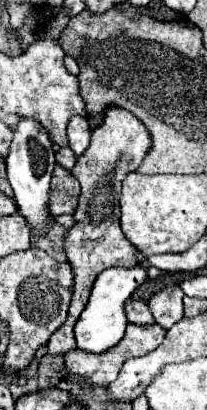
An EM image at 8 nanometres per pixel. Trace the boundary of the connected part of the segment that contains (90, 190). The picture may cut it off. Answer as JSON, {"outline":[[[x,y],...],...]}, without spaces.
{"outline":[[[108,107],[108,111],[104,113],[104,121],[92,131],[92,141],[90,141],[88,151],[78,157],[76,167],[72,169],[72,175],[82,185],[80,203],[74,213],[76,225],[68,229],[66,241],[64,241],[64,249],[66,249],[68,261],[74,271],[74,295],[70,301],[66,323],[48,341],[50,355],[56,355],[56,353],[64,355],[76,349],[74,325],[88,303],[94,279],[108,267],[138,265],[136,255],[134,255],[136,247],[124,237],[120,229],[120,205],[118,203],[120,203],[120,187],[122,187],[124,177],[136,171],[136,167],[140,167],[150,147],[152,147],[152,137],[148,135],[144,123],[136,119],[136,115],[124,111],[122,107]]]}

